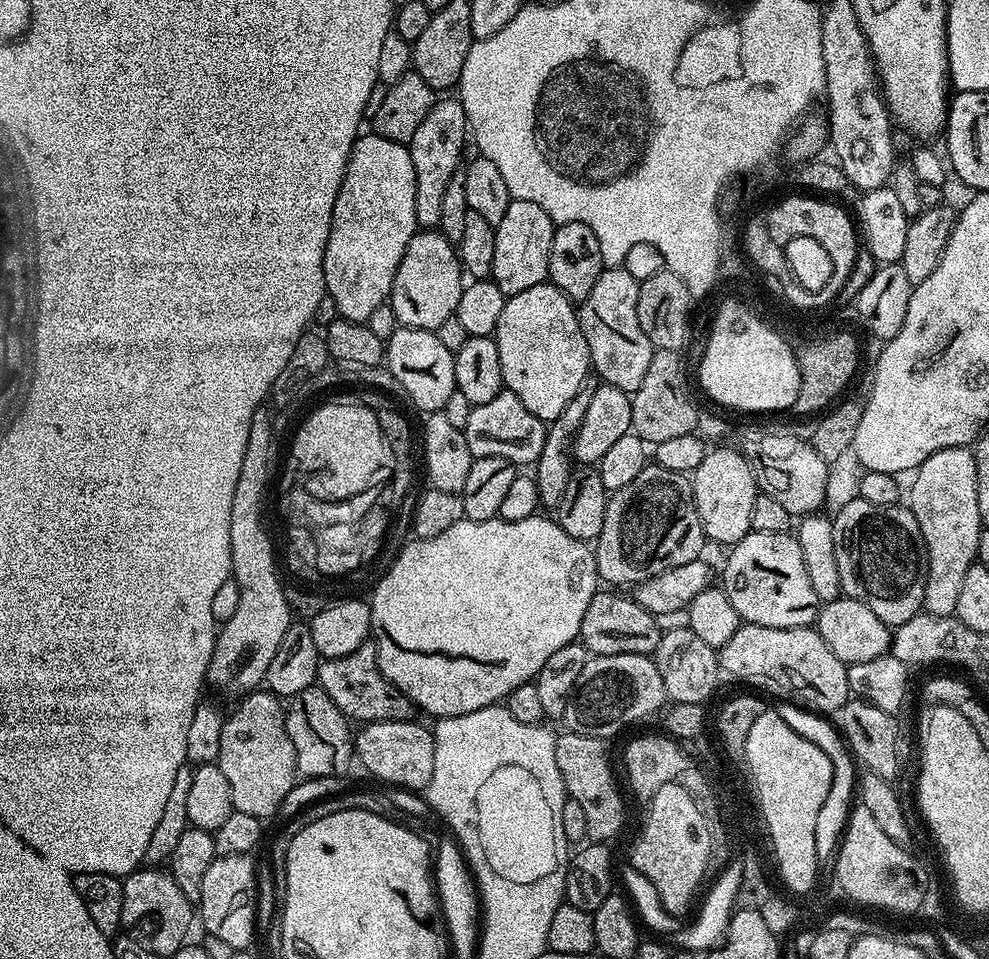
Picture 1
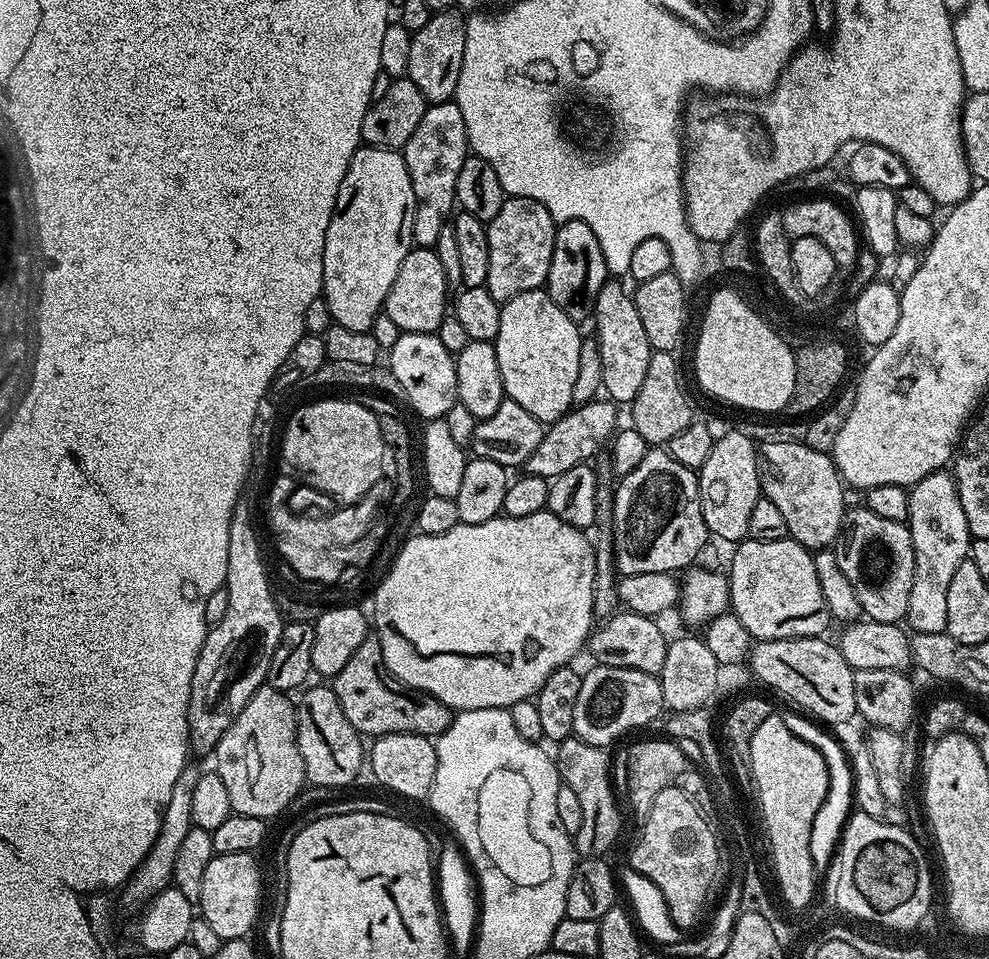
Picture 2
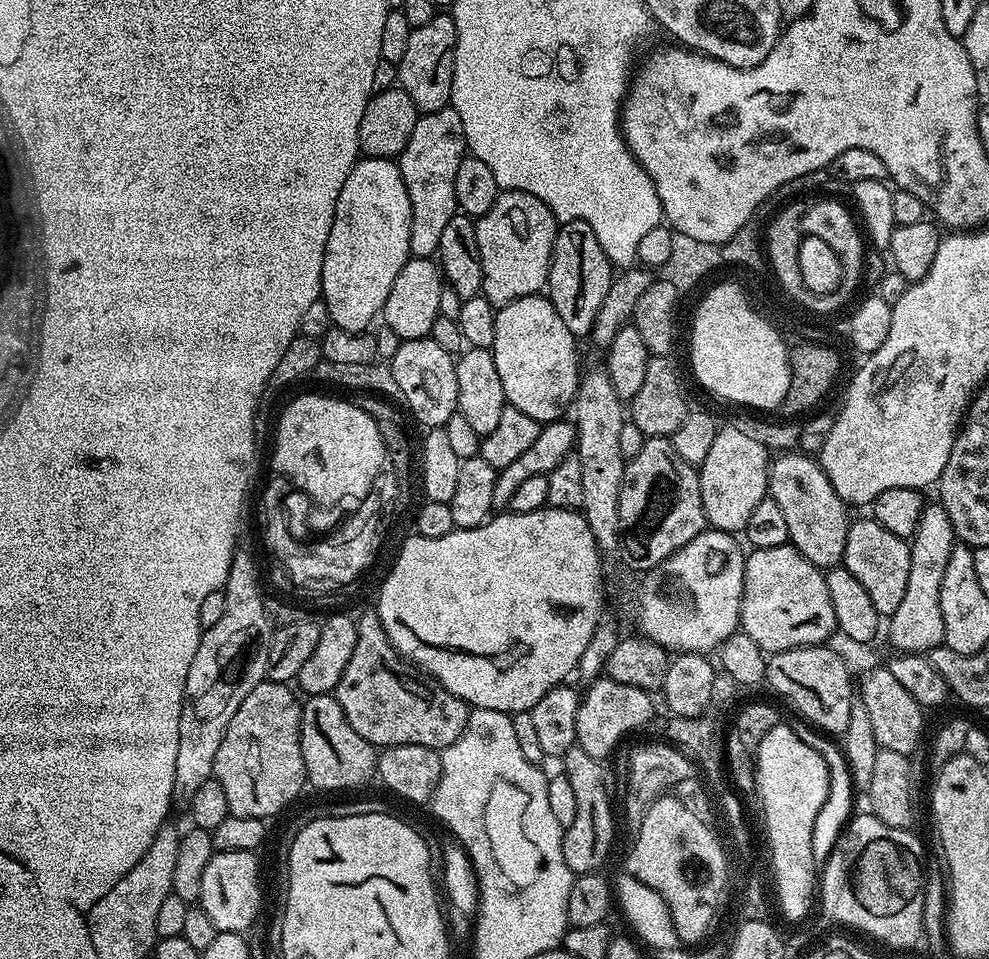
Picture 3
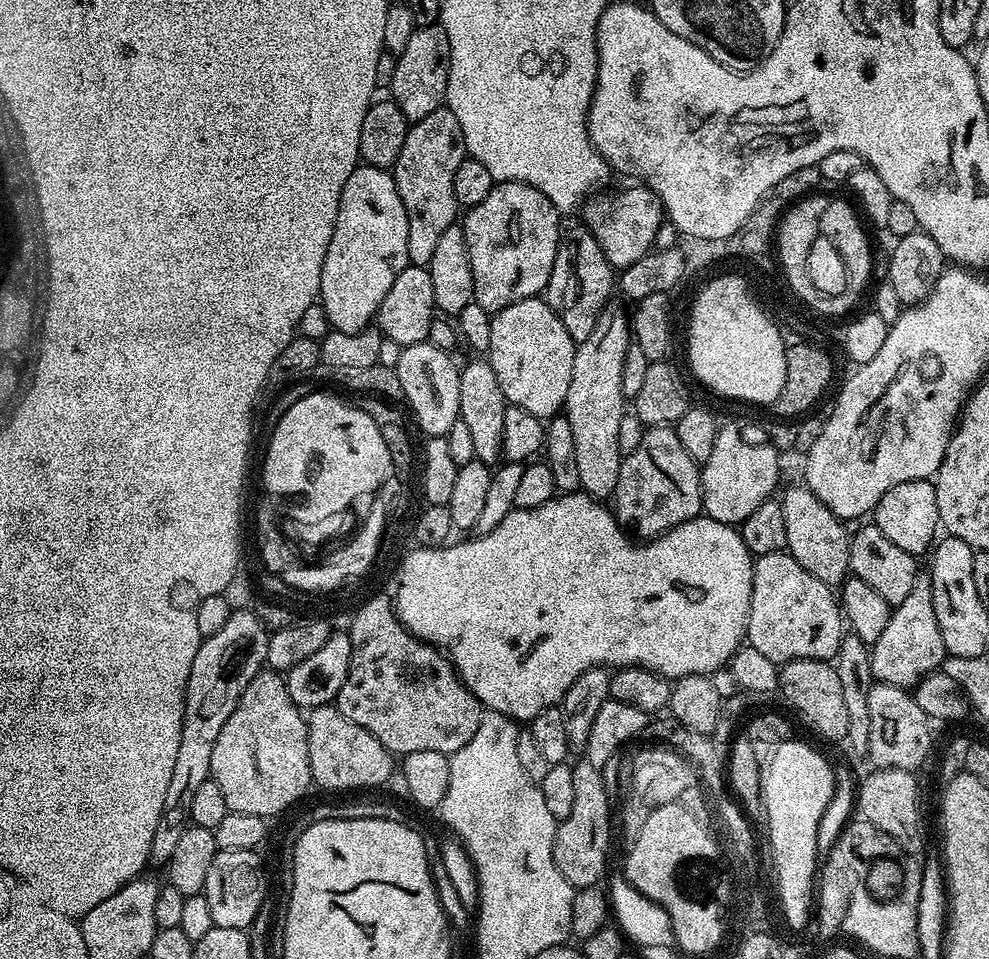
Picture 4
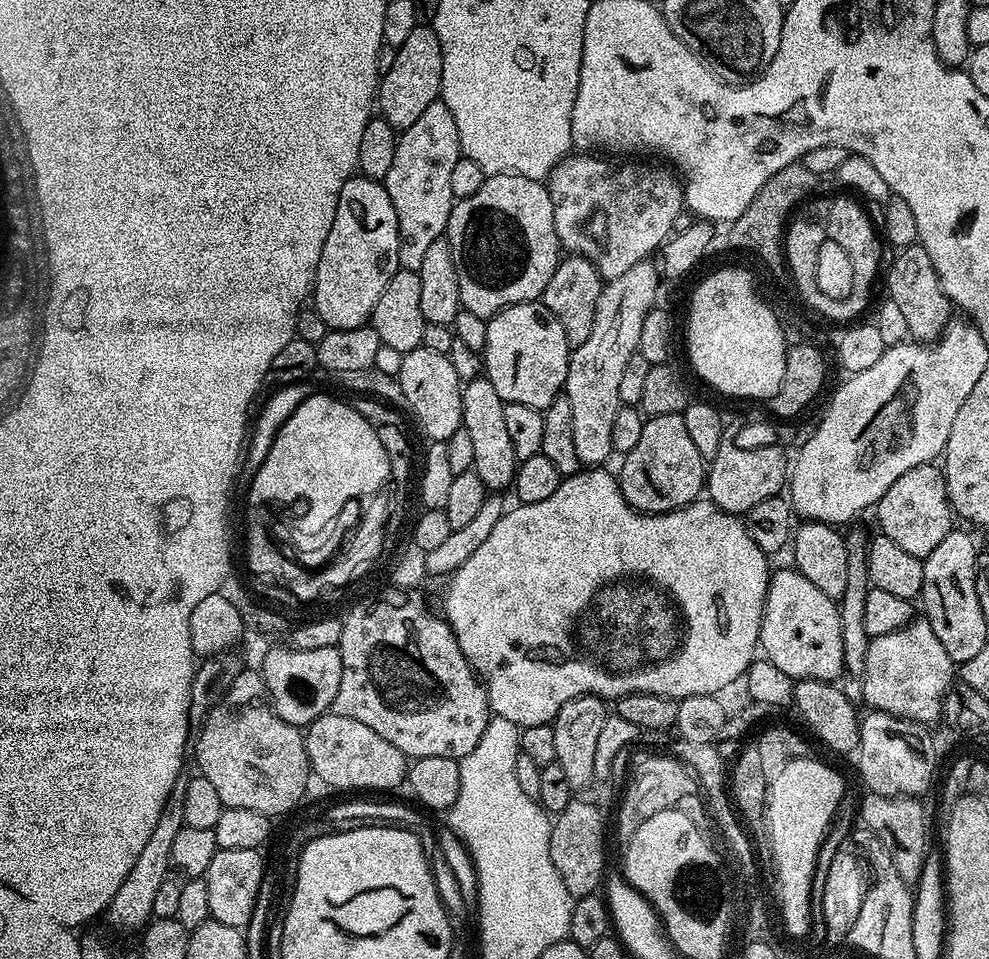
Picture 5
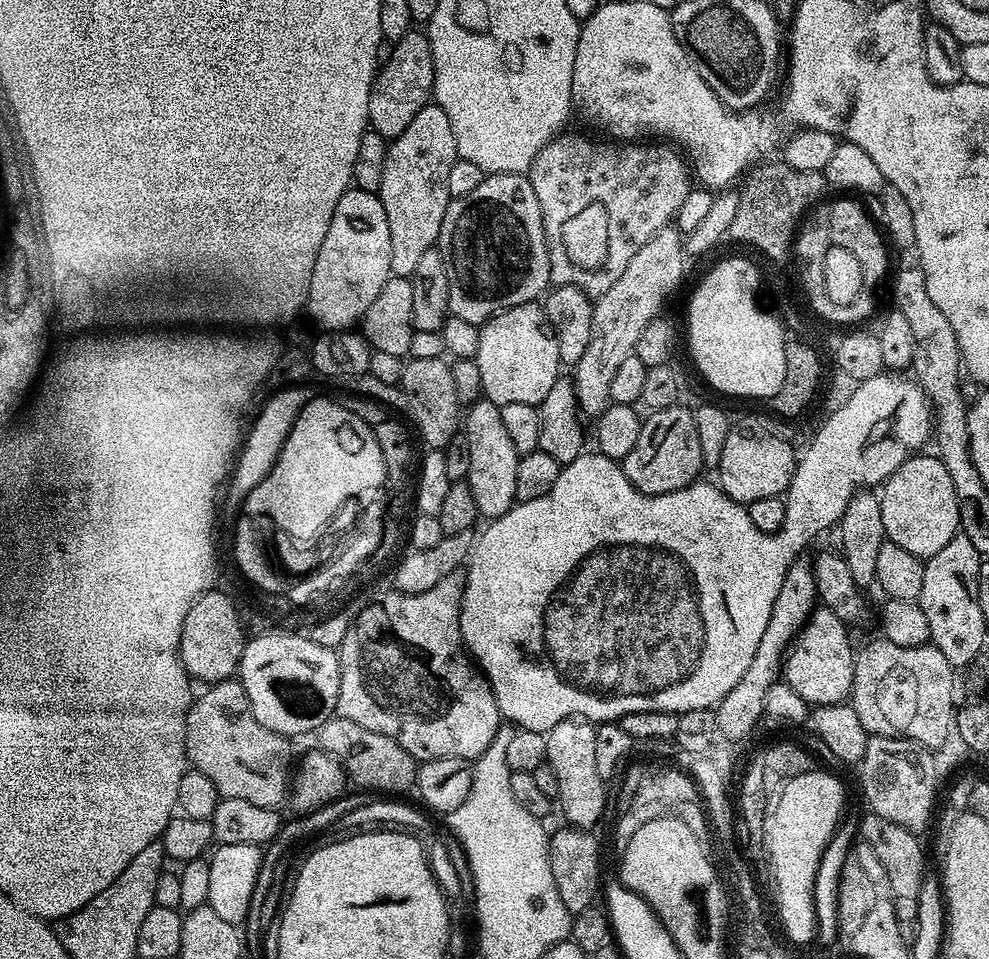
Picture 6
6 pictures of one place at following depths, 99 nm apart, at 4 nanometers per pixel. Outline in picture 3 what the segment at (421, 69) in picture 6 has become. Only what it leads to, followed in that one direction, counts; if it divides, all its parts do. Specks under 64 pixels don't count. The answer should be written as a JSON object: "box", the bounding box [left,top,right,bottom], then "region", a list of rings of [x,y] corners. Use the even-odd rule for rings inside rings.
{"box":[398,14,456,114],"region":[[[437,14],[430,18],[430,22],[426,22],[426,26],[413,28],[398,65],[398,84],[406,90],[406,94],[410,94],[417,113],[423,114],[449,107],[452,99],[455,49],[456,27],[451,15]]]}

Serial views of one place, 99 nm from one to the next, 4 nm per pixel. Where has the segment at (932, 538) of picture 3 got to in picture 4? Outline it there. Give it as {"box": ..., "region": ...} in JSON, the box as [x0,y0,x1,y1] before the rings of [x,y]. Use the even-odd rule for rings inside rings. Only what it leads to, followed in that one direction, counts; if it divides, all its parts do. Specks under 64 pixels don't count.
{"box":[871,574,946,689],"region":[[[920,574],[916,577],[914,590],[910,595],[895,605],[892,610],[890,622],[886,622],[886,630],[878,642],[871,645],[872,675],[879,683],[892,684],[895,688],[911,689],[919,684],[923,676],[937,671],[946,659],[944,643],[942,642],[942,630],[938,630],[938,618],[934,618],[934,594],[932,593],[932,582],[928,574]]]}

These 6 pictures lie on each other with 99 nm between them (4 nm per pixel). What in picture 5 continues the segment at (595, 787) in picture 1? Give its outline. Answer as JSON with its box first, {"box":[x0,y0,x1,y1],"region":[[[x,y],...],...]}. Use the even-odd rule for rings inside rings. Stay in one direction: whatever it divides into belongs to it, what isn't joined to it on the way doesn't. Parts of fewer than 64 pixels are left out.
{"box":[550,798,606,898],"region":[[[573,798],[570,806],[566,806],[566,810],[562,810],[552,820],[550,862],[554,862],[562,882],[566,882],[566,890],[570,890],[574,898],[591,896],[601,887],[606,876],[604,820],[600,817],[599,810],[590,801]]]}

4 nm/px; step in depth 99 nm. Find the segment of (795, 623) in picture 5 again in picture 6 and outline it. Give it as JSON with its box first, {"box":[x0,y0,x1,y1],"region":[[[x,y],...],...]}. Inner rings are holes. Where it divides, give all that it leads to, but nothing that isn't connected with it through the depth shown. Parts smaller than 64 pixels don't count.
{"box":[783,606,856,705],"region":[[[820,606],[809,616],[808,621],[788,648],[783,661],[783,683],[788,684],[790,690],[796,691],[808,705],[843,704],[851,697],[856,657],[854,655],[854,647],[852,648],[852,640],[848,637],[848,632],[850,632],[849,625],[840,620],[838,614],[834,614],[829,608]]]}

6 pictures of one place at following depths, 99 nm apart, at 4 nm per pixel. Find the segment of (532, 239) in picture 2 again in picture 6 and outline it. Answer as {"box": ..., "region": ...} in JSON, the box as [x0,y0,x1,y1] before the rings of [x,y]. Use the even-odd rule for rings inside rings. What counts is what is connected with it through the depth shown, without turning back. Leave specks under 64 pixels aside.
{"box":[438,172,552,326],"region":[[[519,172],[485,175],[482,186],[476,187],[471,194],[449,200],[438,247],[448,263],[451,315],[466,318],[466,322],[477,326],[483,325],[484,321],[492,319],[499,312],[505,312],[507,308],[530,304],[543,297],[552,278],[542,206],[539,205],[531,179]]]}

